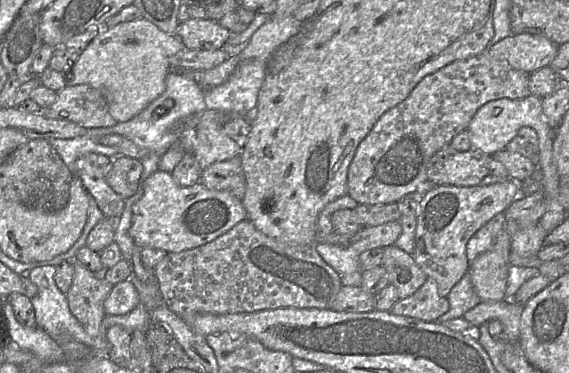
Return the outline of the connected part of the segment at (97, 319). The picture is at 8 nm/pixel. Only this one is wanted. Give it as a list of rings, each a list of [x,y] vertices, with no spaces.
[[[72,261],[75,272],[66,293],[69,309],[89,335],[98,335],[106,315],[104,302],[114,285],[97,278],[79,261]]]

